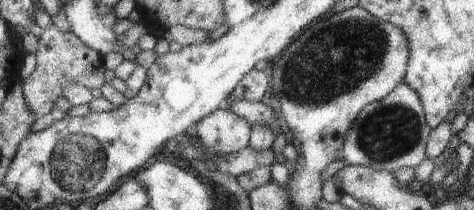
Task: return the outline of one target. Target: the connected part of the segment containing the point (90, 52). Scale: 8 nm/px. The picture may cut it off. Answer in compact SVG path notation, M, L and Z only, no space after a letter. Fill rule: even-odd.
M55 25L43 29L36 53L36 69L22 82L26 106L37 119L53 110L62 89L69 84L83 84L90 90L101 88L110 78L100 52L87 46L75 33L62 32Z

